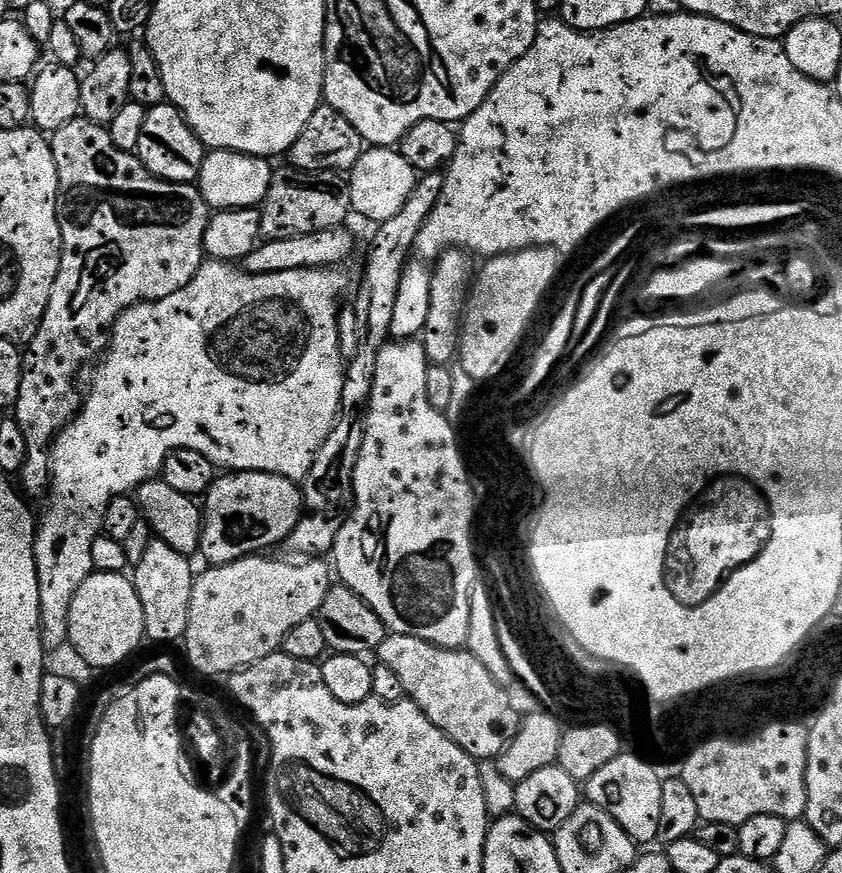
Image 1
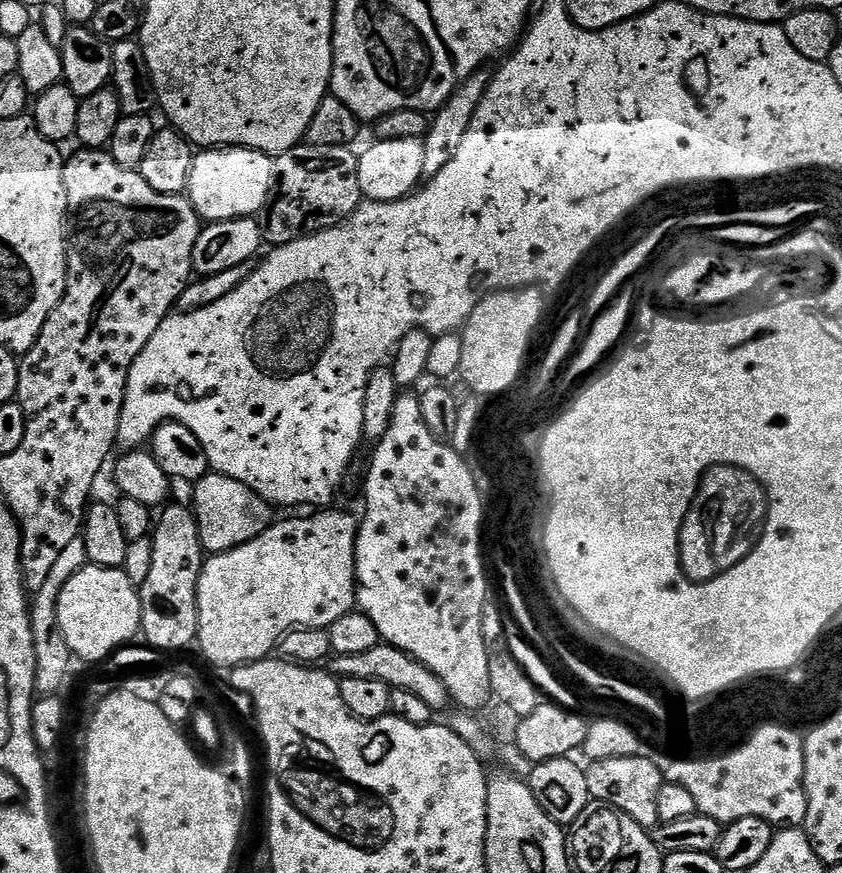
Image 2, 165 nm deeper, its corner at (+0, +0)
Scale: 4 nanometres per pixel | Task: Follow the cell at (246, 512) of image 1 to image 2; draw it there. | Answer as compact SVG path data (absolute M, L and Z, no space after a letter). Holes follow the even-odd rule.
M209 471L208 475L195 481L196 493L190 501L196 514L196 525L205 553L229 552L262 534L274 522L273 505L263 500L250 486L221 472Z

